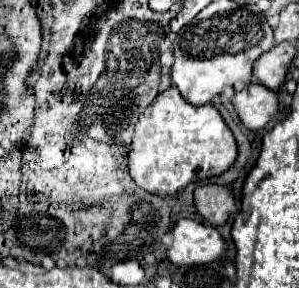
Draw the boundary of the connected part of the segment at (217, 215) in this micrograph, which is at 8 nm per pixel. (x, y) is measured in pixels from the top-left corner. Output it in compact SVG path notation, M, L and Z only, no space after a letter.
M200 186L194 192L194 200L198 214L212 226L222 226L228 220L228 216L236 214L238 210L234 202L234 192L228 186Z

